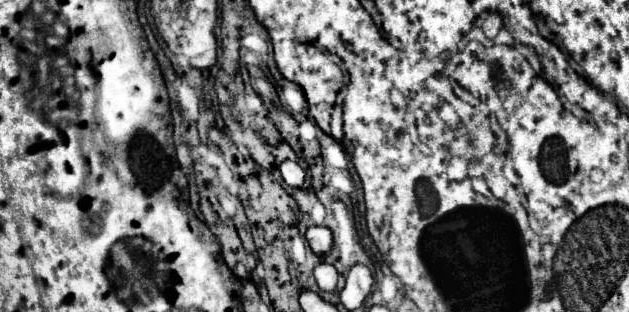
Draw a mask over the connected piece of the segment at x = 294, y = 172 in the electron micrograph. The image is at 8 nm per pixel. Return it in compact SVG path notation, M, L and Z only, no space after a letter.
M284 161L279 166L279 170L283 180L285 180L289 186L301 186L303 180L305 180L305 172L303 172L303 168L293 161Z

